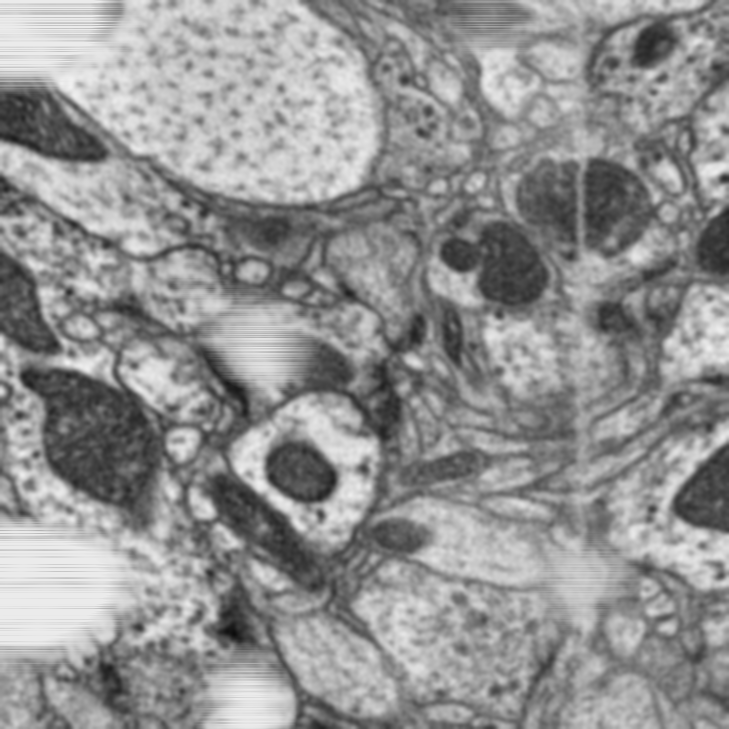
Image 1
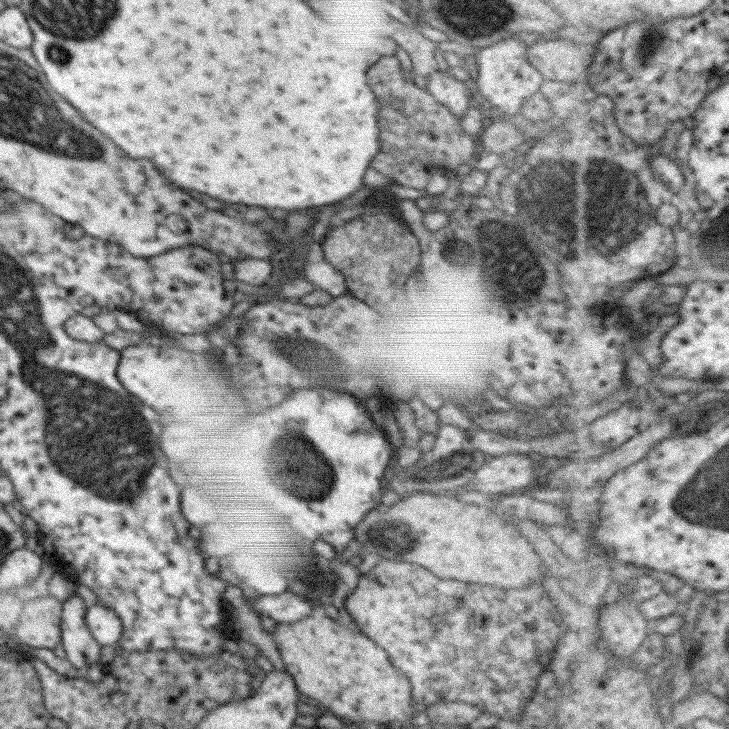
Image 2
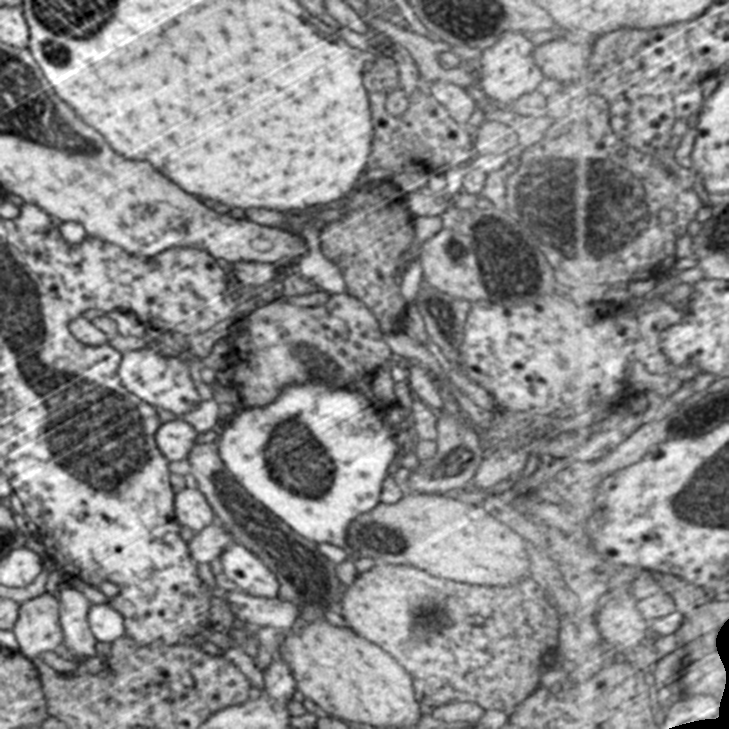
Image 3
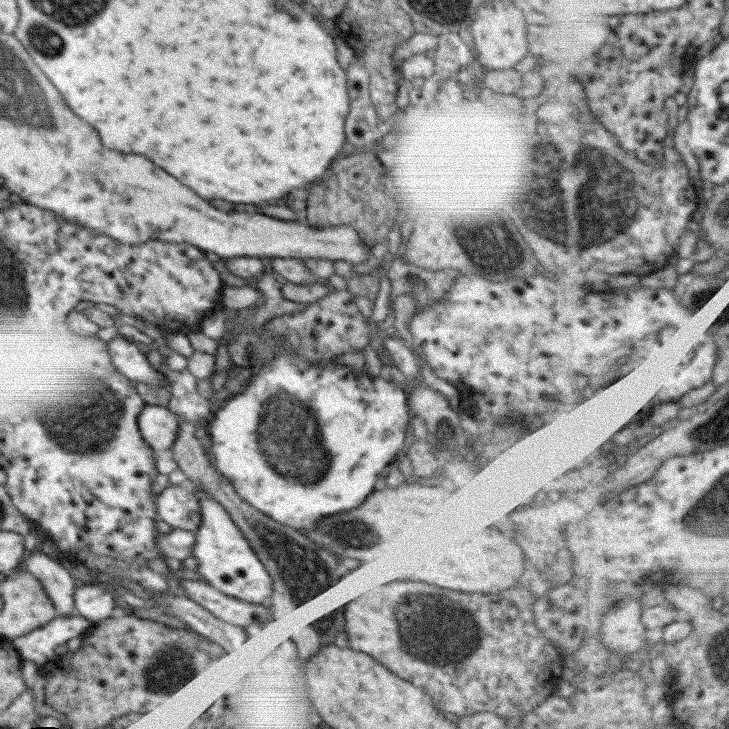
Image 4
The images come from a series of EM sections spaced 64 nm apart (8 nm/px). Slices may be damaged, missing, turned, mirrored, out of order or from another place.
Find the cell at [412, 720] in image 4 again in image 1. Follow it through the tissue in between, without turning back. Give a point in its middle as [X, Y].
[329, 661]

